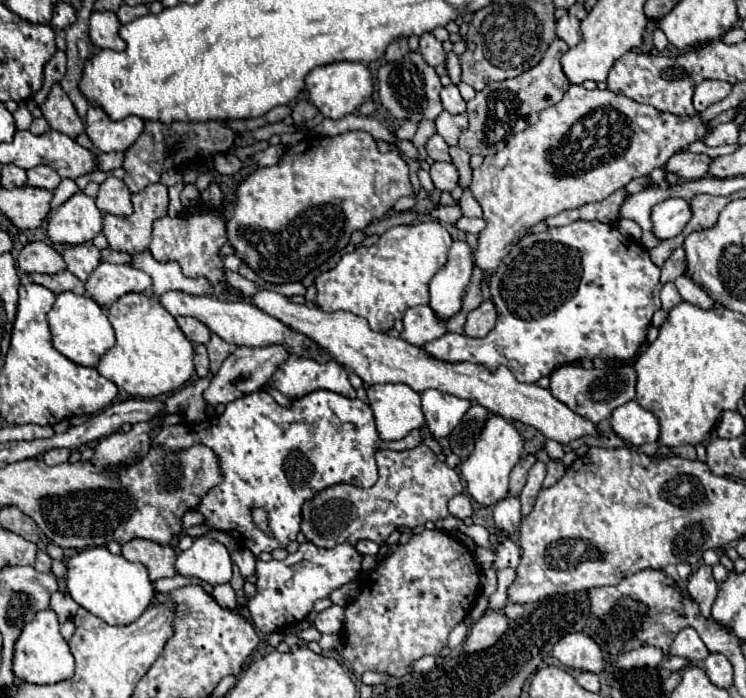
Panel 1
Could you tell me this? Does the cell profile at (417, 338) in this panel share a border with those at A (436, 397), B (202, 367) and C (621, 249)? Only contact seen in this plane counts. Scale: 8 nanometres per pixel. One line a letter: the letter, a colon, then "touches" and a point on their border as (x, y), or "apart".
A: apart
B: apart
C: touches (436, 338)

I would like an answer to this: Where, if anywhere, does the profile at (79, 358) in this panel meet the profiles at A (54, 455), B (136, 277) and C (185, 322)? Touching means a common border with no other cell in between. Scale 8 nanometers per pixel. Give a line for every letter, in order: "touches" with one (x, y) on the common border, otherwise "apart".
A: apart
B: touches (96, 302)
C: apart

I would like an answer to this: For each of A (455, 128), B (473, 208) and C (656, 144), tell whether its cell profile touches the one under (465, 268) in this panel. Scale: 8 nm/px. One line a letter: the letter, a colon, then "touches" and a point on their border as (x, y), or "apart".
A: apart
B: apart
C: touches (471, 258)

